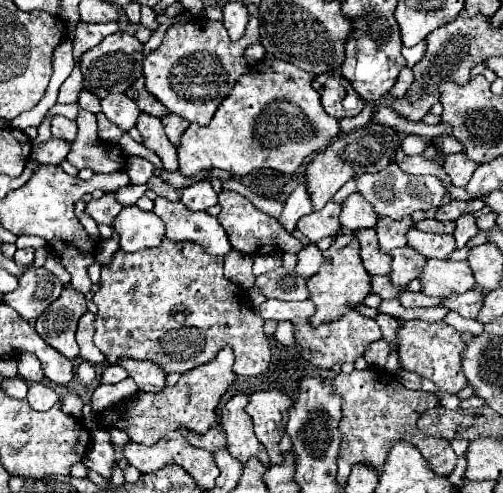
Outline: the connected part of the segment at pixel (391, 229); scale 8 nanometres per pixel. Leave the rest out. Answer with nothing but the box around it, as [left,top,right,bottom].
[375,217,413,253]

